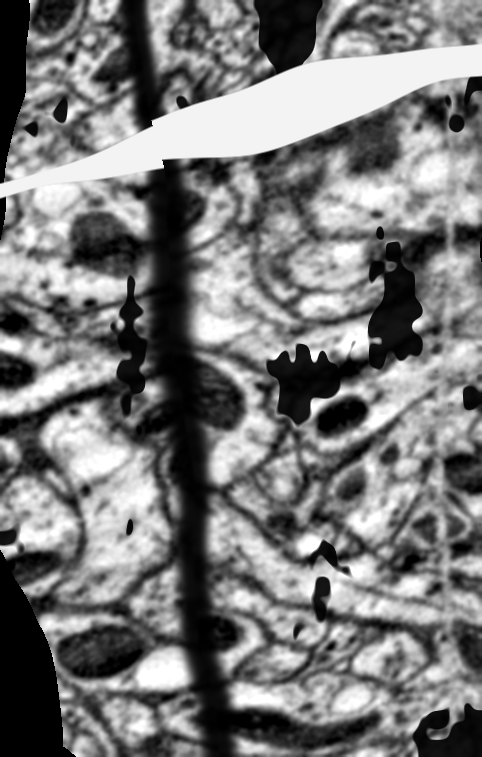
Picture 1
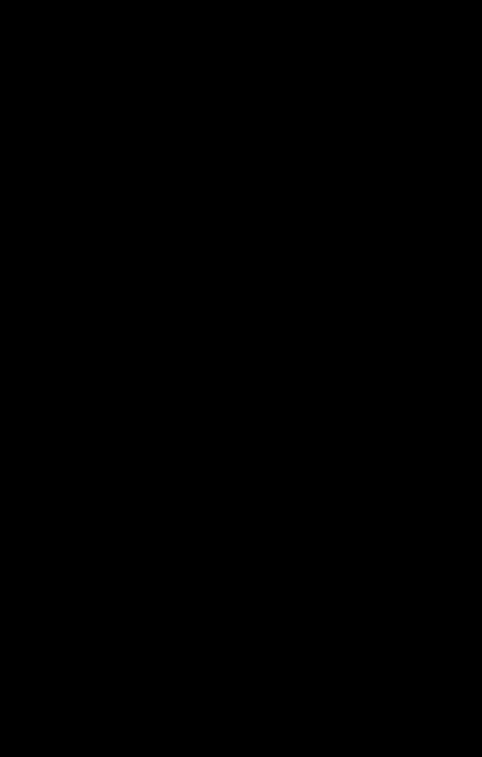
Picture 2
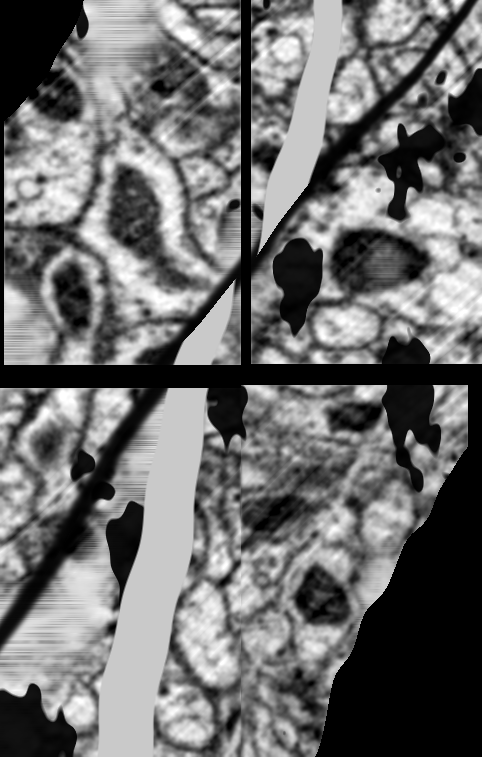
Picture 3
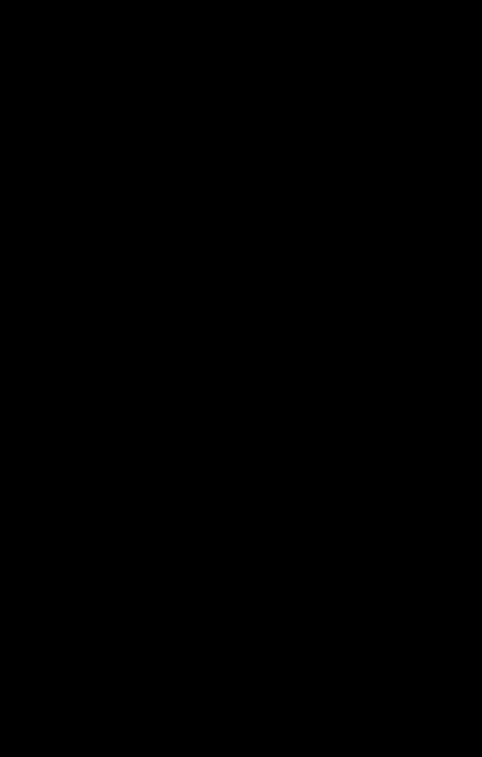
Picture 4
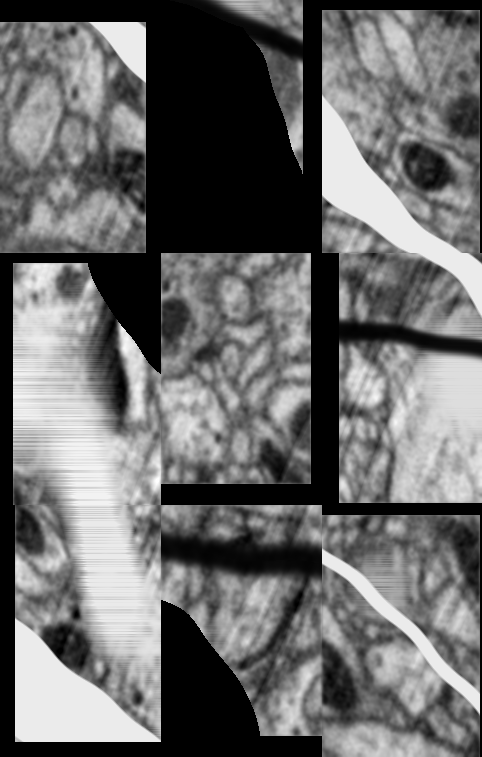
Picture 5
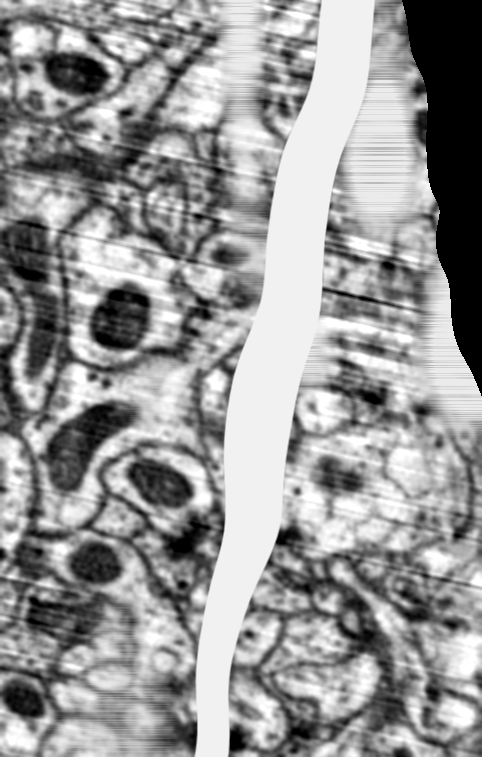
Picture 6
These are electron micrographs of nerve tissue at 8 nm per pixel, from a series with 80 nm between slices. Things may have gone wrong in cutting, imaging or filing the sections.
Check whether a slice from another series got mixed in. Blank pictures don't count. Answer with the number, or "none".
5

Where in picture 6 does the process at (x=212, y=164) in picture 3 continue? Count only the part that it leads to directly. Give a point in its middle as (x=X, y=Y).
(x=116, y=518)

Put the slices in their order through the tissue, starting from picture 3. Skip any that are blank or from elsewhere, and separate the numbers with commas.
3, 6, 1

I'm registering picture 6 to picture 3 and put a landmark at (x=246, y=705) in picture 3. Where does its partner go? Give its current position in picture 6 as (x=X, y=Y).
(x=281, y=31)

